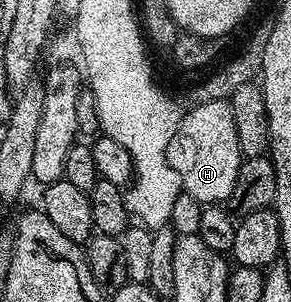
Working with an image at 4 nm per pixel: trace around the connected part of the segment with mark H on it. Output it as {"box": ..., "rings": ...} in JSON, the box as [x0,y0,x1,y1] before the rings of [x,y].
{"box":[168,100,242,206],"rings":[[[227,100],[205,102],[188,109],[168,144],[168,164],[179,174],[182,191],[191,194],[203,206],[215,206],[232,197],[242,159],[233,108]]]}

